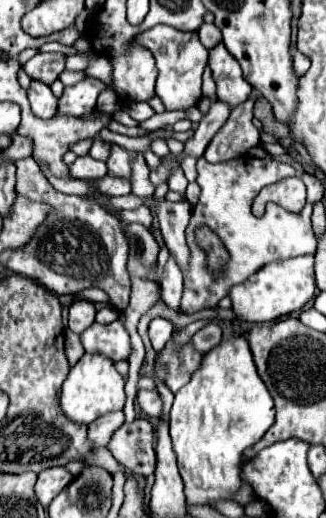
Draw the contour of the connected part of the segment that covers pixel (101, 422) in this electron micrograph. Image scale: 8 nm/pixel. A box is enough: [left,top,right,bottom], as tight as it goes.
[88,412,124,446]

